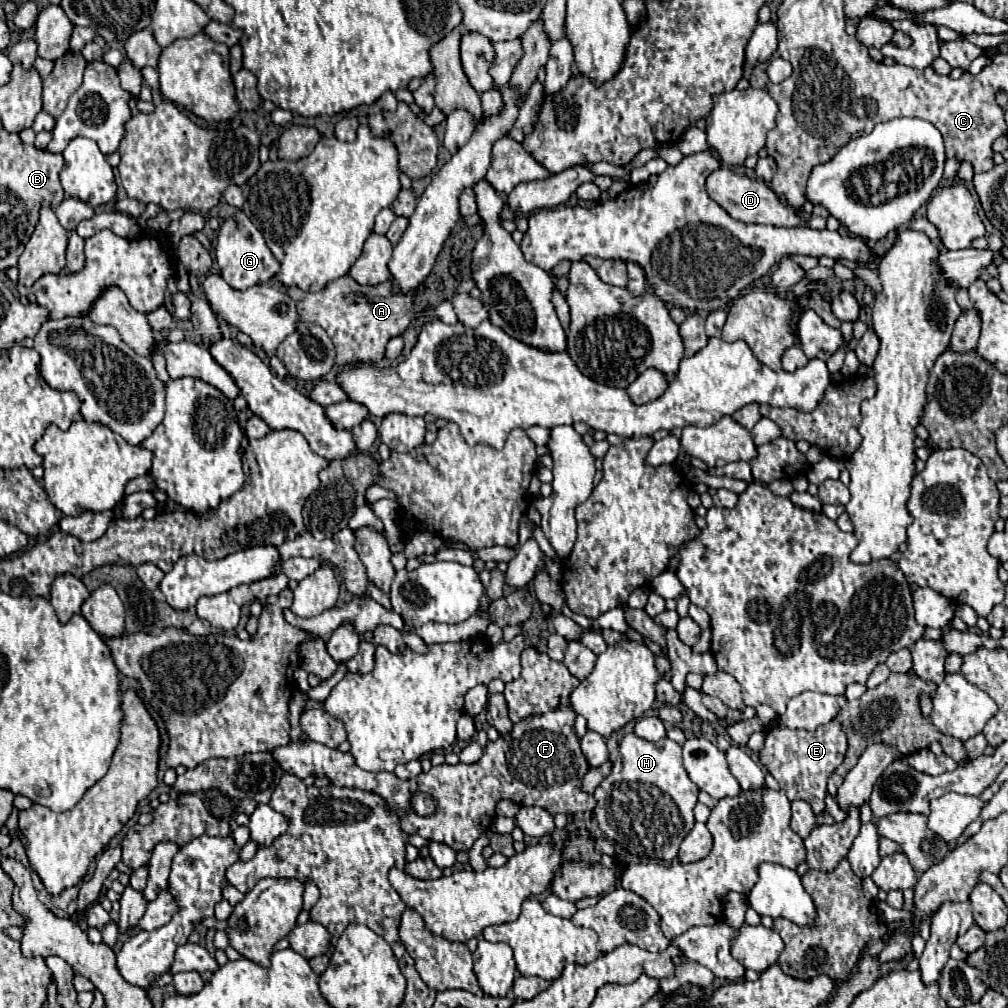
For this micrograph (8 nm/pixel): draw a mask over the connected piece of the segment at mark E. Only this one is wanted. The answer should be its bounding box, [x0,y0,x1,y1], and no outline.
[758,718,848,816]

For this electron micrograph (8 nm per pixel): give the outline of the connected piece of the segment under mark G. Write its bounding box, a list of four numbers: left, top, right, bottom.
[216,210,280,288]

